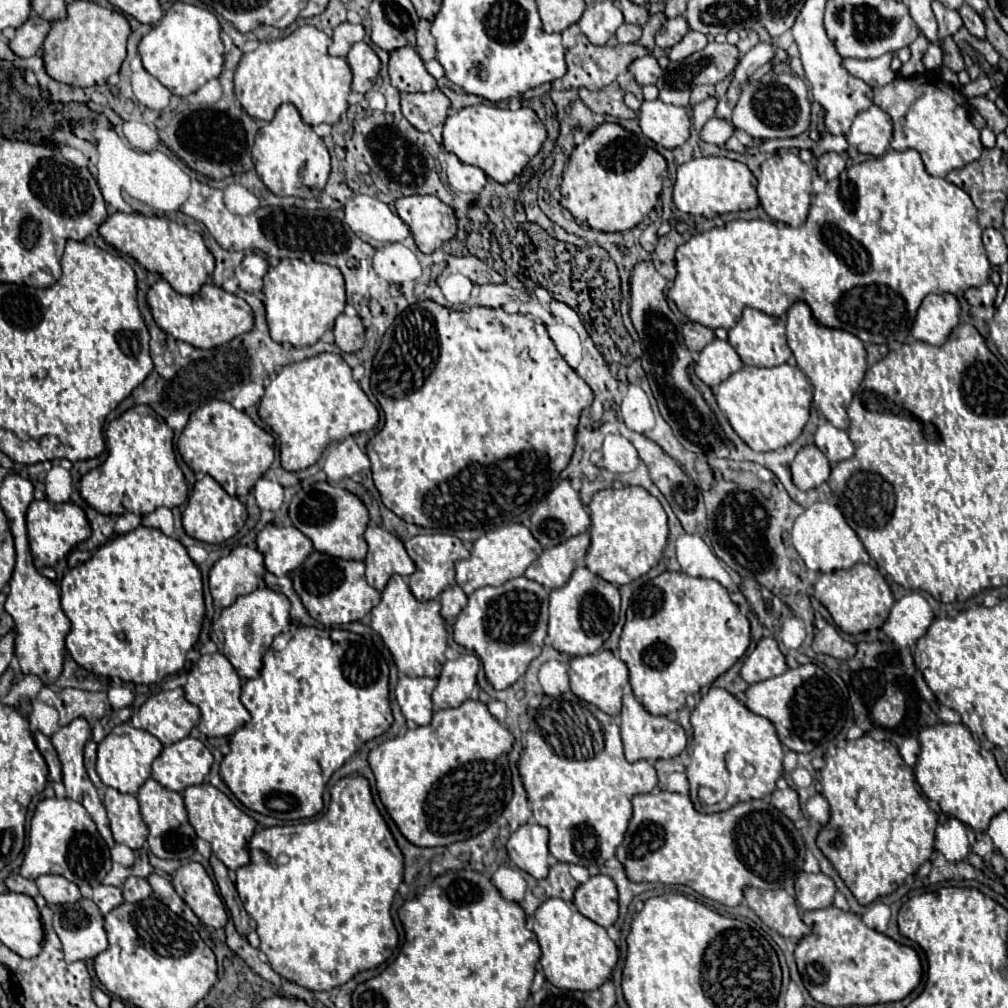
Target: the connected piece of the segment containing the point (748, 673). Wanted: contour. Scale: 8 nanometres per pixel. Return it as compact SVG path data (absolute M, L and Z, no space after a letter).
M764 637L756 645L756 649L746 657L740 675L746 683L752 685L752 683L782 675L786 669L788 669L788 665L786 665L782 651L778 649L776 639Z

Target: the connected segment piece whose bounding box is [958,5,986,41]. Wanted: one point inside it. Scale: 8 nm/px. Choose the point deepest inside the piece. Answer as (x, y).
(972, 22)

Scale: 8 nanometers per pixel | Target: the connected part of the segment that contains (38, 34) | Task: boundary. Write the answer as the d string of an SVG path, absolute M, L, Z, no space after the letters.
M32 15L22 27L16 29L16 37L10 41L10 49L18 57L32 57L40 51L48 31L50 31L50 21Z

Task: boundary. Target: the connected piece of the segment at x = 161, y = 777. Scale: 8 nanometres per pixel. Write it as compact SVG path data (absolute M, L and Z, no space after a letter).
M194 737L166 745L152 763L152 777L166 789L184 793L190 785L200 785L212 767L212 753Z

